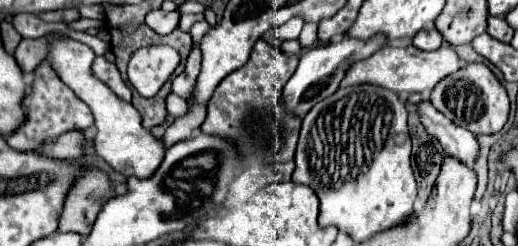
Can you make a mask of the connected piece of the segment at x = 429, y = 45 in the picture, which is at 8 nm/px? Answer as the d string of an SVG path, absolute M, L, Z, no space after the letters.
M428 27L428 29L422 29L416 37L414 37L414 47L422 49L422 51L434 51L442 45L442 35L434 29L434 27Z

